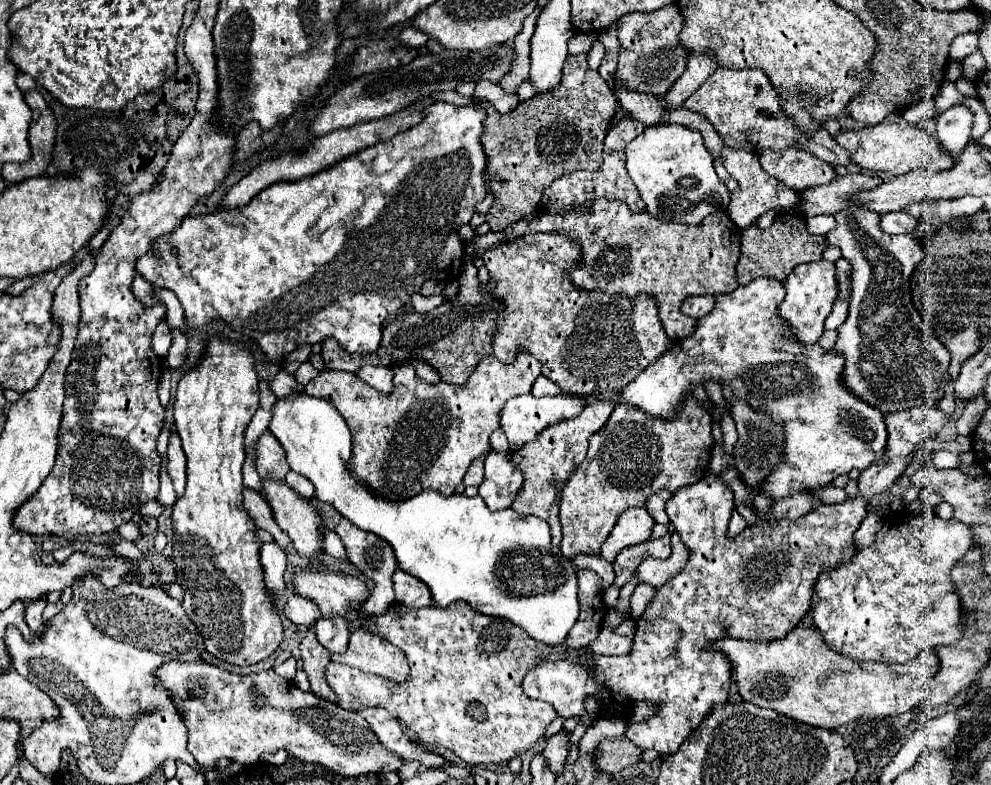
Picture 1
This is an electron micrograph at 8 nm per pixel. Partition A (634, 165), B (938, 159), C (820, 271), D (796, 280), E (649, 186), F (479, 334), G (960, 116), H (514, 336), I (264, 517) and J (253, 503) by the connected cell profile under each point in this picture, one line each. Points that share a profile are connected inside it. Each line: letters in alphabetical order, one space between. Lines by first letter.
A E
B
C D
F
G
H
I J

